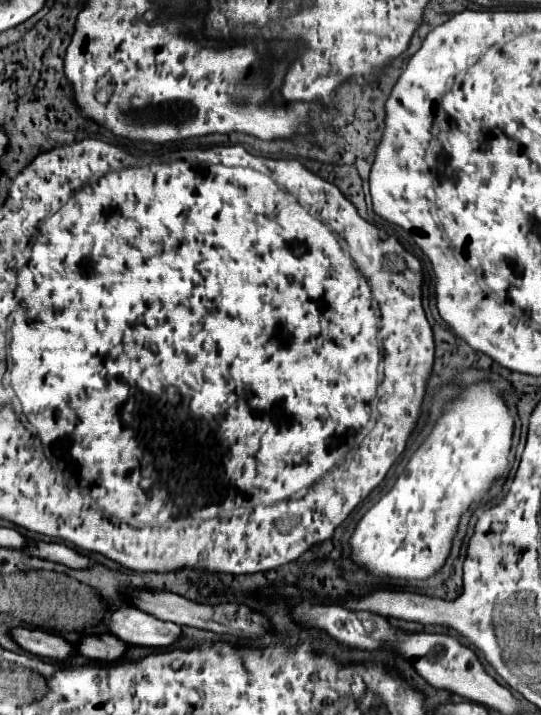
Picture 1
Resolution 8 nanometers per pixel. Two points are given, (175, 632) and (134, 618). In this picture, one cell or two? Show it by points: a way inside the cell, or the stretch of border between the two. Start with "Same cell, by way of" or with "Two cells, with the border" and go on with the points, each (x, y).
Same cell, by way of (155, 623)

